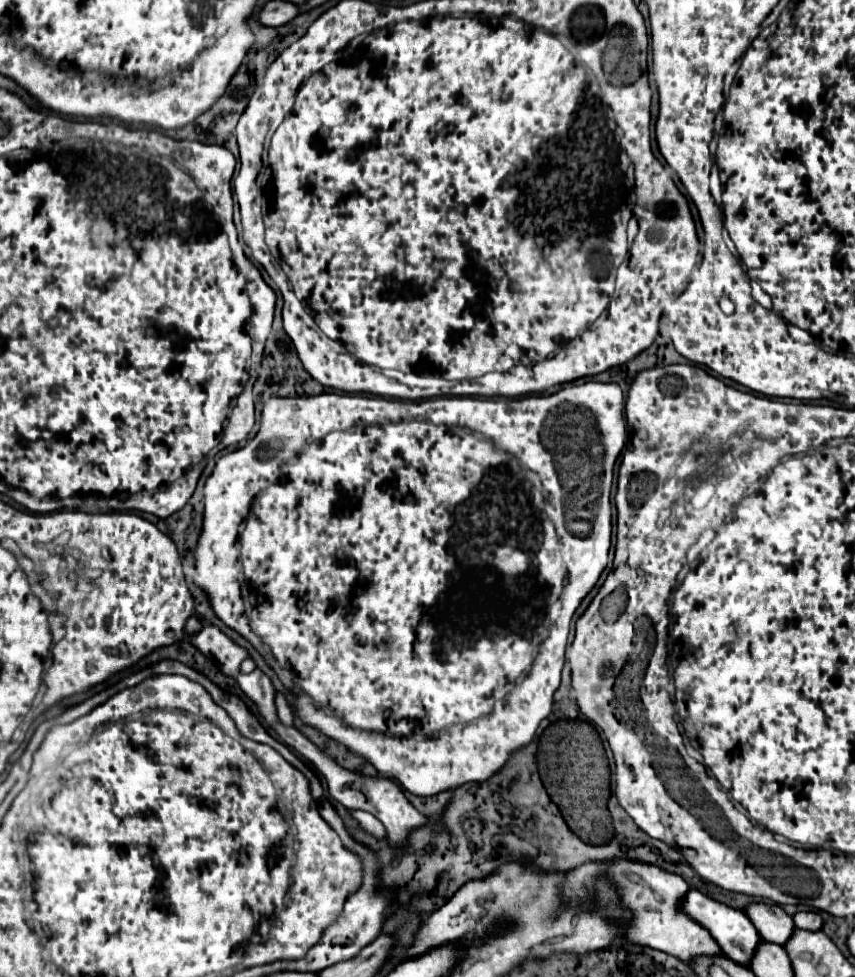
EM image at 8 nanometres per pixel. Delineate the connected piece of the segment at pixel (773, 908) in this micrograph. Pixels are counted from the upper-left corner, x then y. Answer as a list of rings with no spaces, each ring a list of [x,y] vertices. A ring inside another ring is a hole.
[[[753,903],[745,913],[765,941],[777,941],[777,945],[785,947],[785,941],[793,935],[793,919],[779,905]]]

